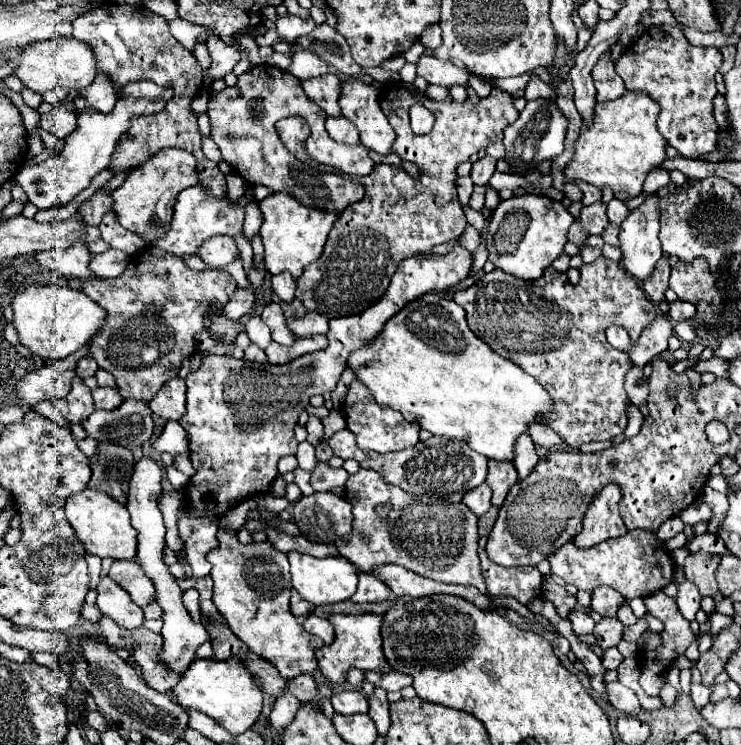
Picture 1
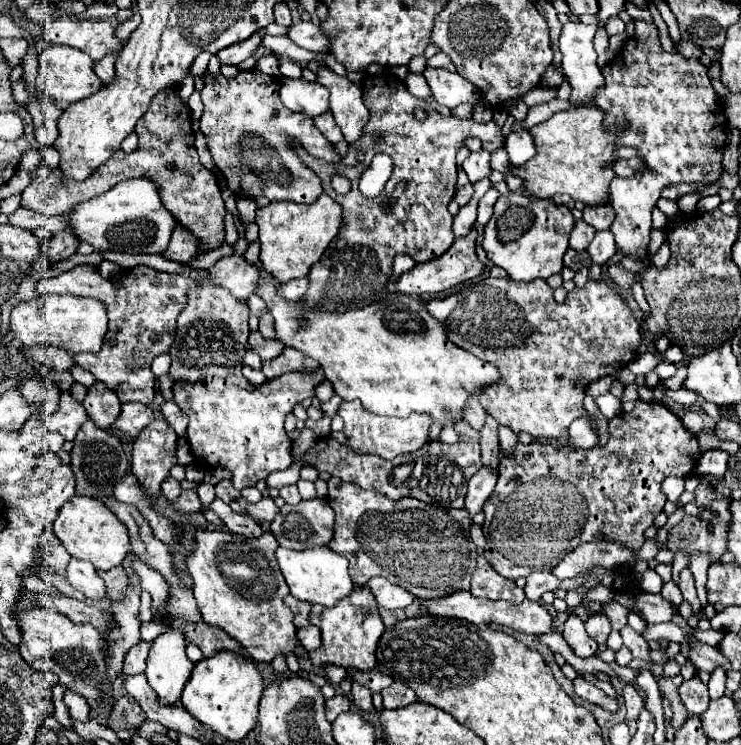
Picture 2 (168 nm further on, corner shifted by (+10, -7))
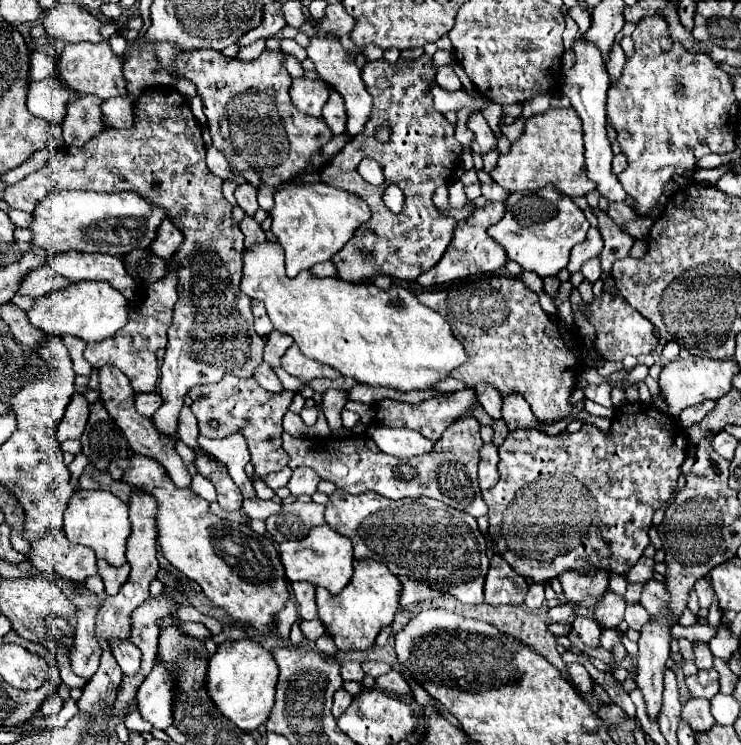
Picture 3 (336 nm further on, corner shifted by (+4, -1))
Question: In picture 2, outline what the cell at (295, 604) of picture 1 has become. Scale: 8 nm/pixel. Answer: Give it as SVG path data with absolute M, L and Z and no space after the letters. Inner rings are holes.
M285 596L283 602L285 602L285 604L291 608L291 612L295 614L295 626L297 626L297 628L309 626L309 610L311 610L309 604L301 604L299 600L293 600L293 596Z

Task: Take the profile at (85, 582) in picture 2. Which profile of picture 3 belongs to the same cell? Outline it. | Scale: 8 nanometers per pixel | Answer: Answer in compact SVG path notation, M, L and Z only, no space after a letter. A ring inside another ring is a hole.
M47 530L43 538L33 540L25 560L43 574L51 574L55 570L63 578L77 582L97 574L95 552L87 546L69 542L63 530Z

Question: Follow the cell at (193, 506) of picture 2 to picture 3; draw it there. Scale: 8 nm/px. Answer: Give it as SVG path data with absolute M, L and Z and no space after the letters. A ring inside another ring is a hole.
M129 450L129 468L123 474L123 482L157 500L155 530L167 562L189 580L197 582L205 596L215 606L225 608L235 620L247 622L259 632L271 630L275 614L289 598L285 570L271 538L255 534L249 524L233 524L215 516L207 500L189 486L177 488L167 470L153 458L143 458Z

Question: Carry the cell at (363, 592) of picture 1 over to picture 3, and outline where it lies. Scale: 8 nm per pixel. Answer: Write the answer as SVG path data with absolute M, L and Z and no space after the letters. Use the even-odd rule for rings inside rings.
M405 576L401 582L403 582L403 594L401 594L401 600L399 600L401 606L421 602L421 600L433 600L433 598L441 596L441 592L429 588L427 584L423 584L419 580L413 580L413 578Z

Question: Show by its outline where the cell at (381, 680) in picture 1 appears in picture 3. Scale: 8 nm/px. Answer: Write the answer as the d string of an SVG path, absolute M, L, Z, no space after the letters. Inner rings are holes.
M363 662L361 668L363 668L365 674L369 674L369 676L373 676L373 678L377 678L377 676L381 676L381 674L387 674L387 672L391 670L391 666L385 664L385 662Z

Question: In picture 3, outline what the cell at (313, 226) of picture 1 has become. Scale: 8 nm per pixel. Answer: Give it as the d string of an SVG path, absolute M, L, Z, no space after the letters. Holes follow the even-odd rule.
M319 180L313 184L281 188L275 194L271 216L271 230L285 250L287 276L295 278L301 270L309 270L319 262L331 260L355 236L357 228L371 218L371 210L359 196L327 186Z

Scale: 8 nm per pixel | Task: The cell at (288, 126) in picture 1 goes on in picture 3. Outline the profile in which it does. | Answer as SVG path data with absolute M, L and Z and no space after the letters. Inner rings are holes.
M423 54L421 58L415 60L407 60L407 58L399 58L395 64L381 60L375 62L367 62L361 68L361 76L363 82L369 90L369 94L373 96L373 108L371 108L371 118L367 120L365 128L349 138L349 142L343 146L343 150L339 154L335 154L331 158L331 162L327 164L327 168L323 166L321 170L321 182L343 188L347 192L353 192L357 196L361 196L369 206L371 206L371 222L363 224L355 238L351 238L351 242L347 242L331 260L337 268L337 276L349 282L369 282L369 278L373 274L387 274L391 278L397 280L417 280L419 274L427 272L429 268L433 268L443 252L447 250L451 238L453 238L453 228L455 228L455 220L447 218L443 214L437 212L431 196L435 192L435 188L441 182L451 182L453 178L453 170L457 168L459 160L461 160L461 144L455 140L455 124L447 122L447 118L443 114L439 114L433 108L433 98L431 98L431 86L433 86L433 70L437 70L437 66L433 64L433 58ZM381 126L387 126L391 130L391 138L389 142L381 144L377 142L377 130ZM363 158L375 158L385 172L385 182L381 186L371 186L369 182L365 182L359 172L357 172L357 164ZM387 186L399 186L405 194L405 206L399 214L393 214L385 204L383 204L383 192Z

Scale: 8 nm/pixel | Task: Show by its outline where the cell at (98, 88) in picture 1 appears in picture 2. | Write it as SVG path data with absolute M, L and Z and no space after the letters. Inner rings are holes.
M105 56L103 60L95 62L93 66L97 78L101 80L101 86L109 86L115 78L115 56Z

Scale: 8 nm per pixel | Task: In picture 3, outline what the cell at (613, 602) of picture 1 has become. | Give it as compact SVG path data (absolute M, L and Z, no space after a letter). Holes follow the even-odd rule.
M641 604L627 606L627 610L625 610L625 622L627 622L629 628L633 628L633 630L641 630L641 626L643 626L649 618L651 618L651 616L647 614L647 610L645 610Z

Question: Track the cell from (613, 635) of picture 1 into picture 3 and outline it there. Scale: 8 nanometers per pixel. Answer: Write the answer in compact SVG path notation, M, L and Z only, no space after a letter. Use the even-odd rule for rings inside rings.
M605 590L603 598L595 606L595 620L601 624L601 628L615 628L623 620L625 606L623 596L615 594L613 590Z

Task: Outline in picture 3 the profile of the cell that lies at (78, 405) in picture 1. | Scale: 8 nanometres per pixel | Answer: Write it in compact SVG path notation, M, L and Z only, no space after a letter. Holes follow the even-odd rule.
M75 394L59 424L59 430L57 430L59 442L71 440L71 438L81 438L87 418L89 418L89 402L81 394Z

